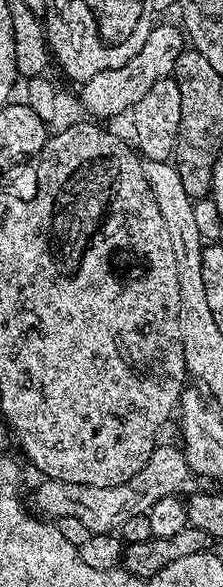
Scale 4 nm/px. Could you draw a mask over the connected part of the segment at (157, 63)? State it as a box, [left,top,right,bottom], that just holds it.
[80,22,186,121]

